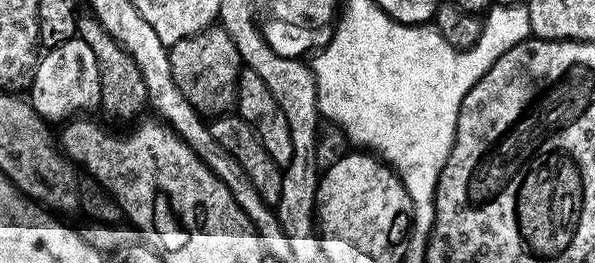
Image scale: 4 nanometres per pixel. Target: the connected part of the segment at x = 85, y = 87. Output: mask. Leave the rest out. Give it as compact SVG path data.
M82 39L62 42L62 46L47 49L39 57L38 63L31 73L32 108L45 122L60 120L67 122L81 114L88 114L100 102L100 79L98 78L98 62L90 51L90 46Z

